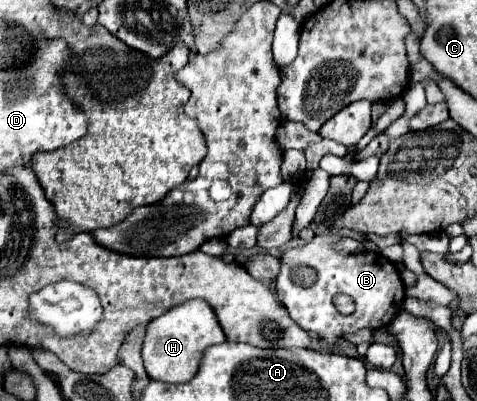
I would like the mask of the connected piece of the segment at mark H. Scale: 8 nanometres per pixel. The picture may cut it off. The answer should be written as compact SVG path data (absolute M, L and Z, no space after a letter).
M193 299L175 305L165 315L147 323L143 339L143 361L147 375L163 383L183 383L189 381L199 369L199 361L207 347L227 341L213 309L203 299Z

